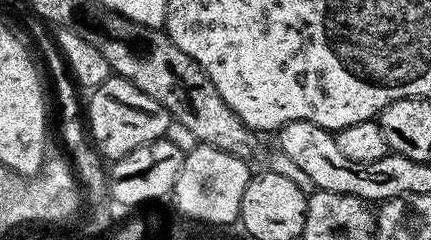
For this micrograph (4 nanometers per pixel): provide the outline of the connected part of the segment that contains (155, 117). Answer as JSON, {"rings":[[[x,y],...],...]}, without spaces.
{"rings":[[[108,77],[106,83],[91,90],[89,97],[92,98],[88,101],[86,129],[92,145],[109,162],[121,161],[126,155],[130,155],[130,151],[146,143],[167,138],[168,128],[173,128],[174,118],[168,114],[168,109],[162,107],[158,99],[150,99],[146,91],[138,91],[138,87],[134,87],[134,83],[130,83],[125,77]]]}

